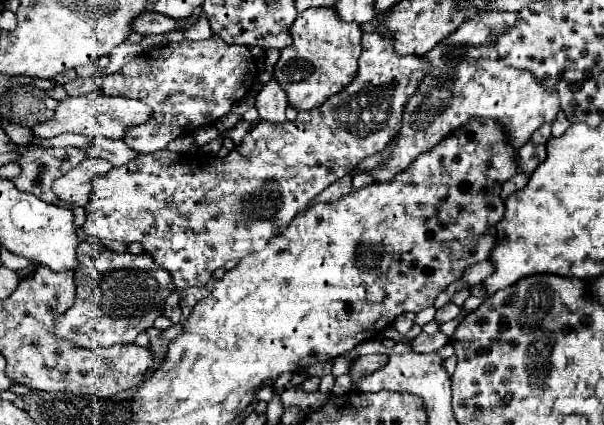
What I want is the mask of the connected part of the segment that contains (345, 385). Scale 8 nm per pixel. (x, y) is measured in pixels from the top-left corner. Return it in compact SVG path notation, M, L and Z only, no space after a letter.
M353 361L350 362L349 371L346 374L335 378L336 379L335 384L332 389L333 394L336 395L344 394L352 389L351 375L350 375L350 370L352 366L353 366Z

